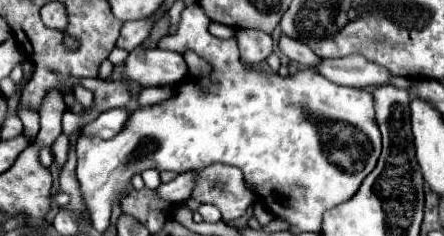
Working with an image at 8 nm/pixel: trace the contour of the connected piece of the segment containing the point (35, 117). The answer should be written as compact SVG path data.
M21 109L18 116L23 123L25 136L34 140L40 129L39 114L29 109Z

